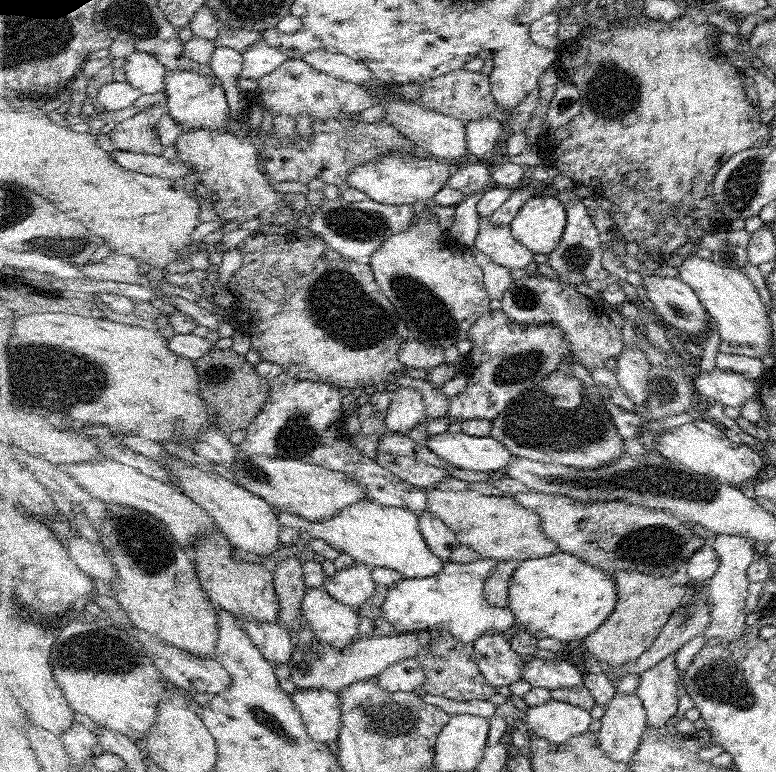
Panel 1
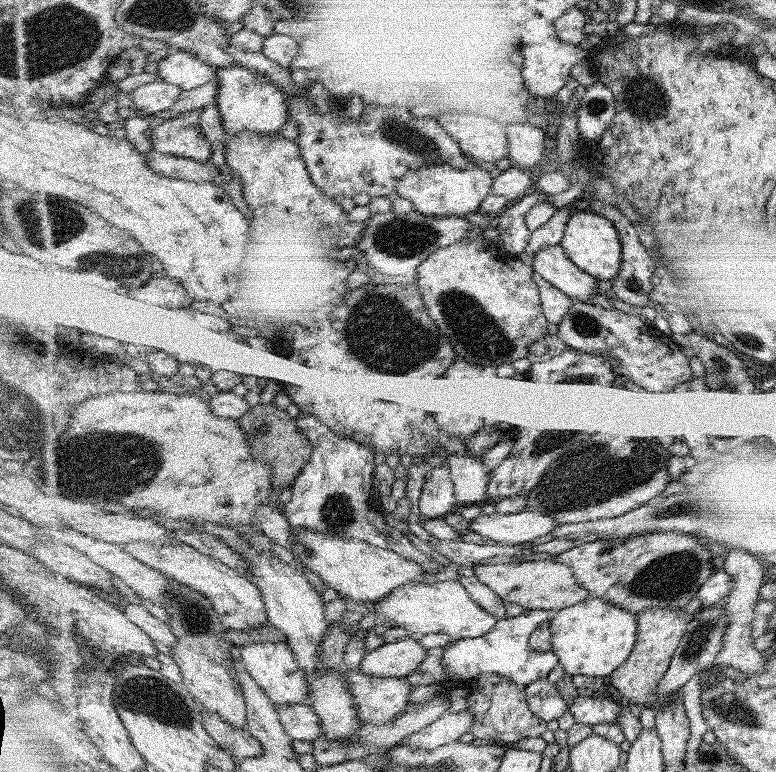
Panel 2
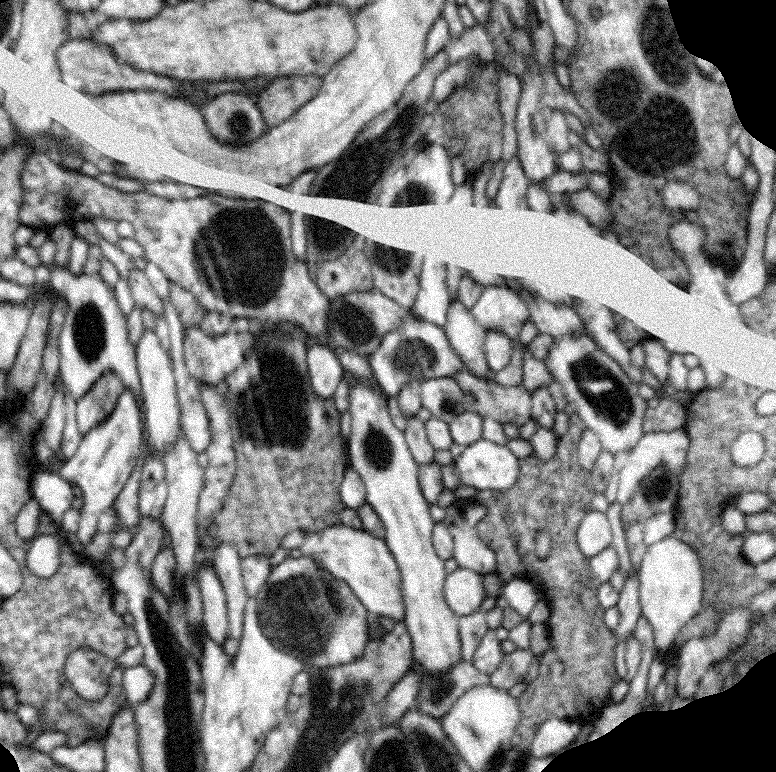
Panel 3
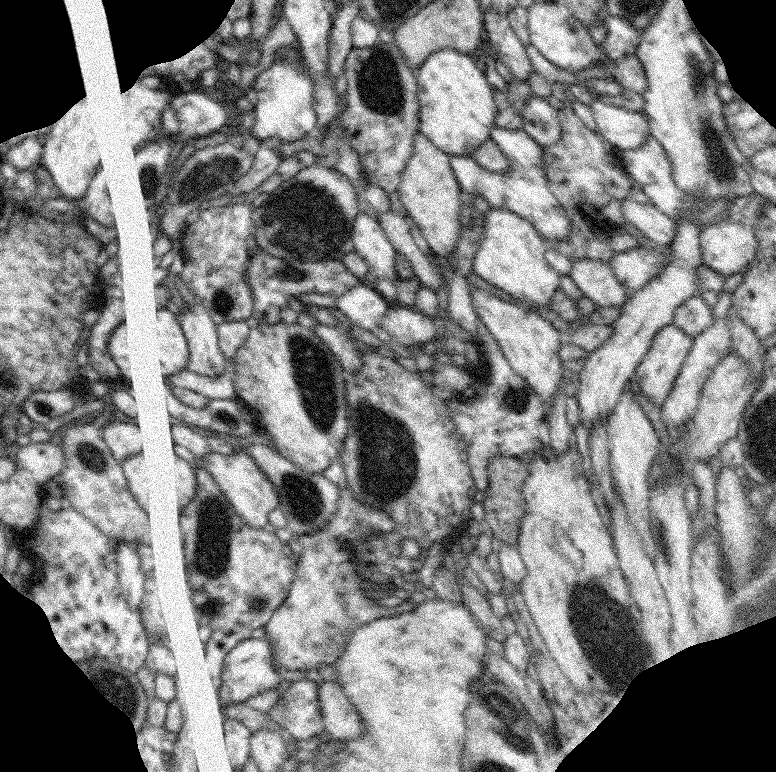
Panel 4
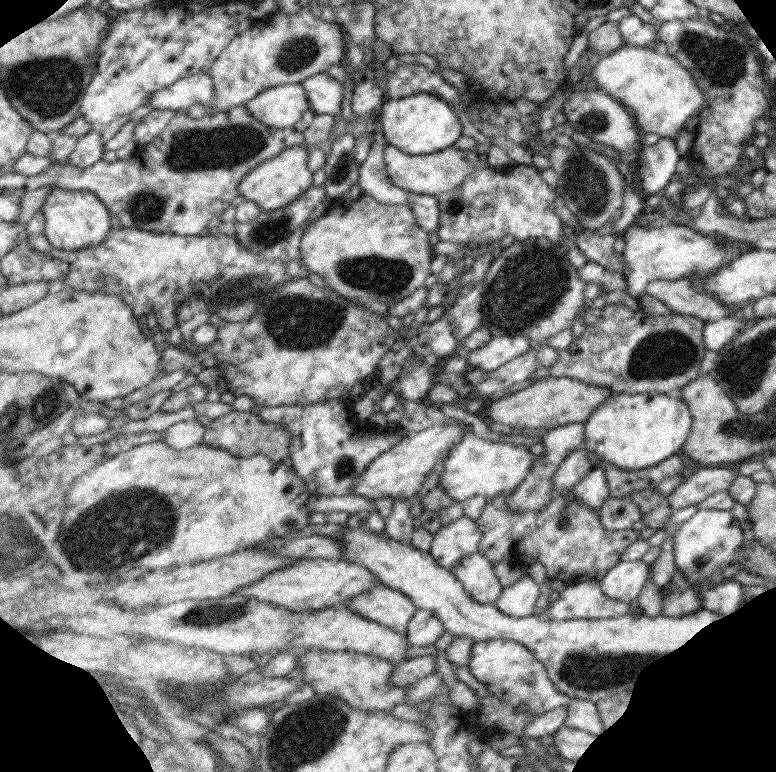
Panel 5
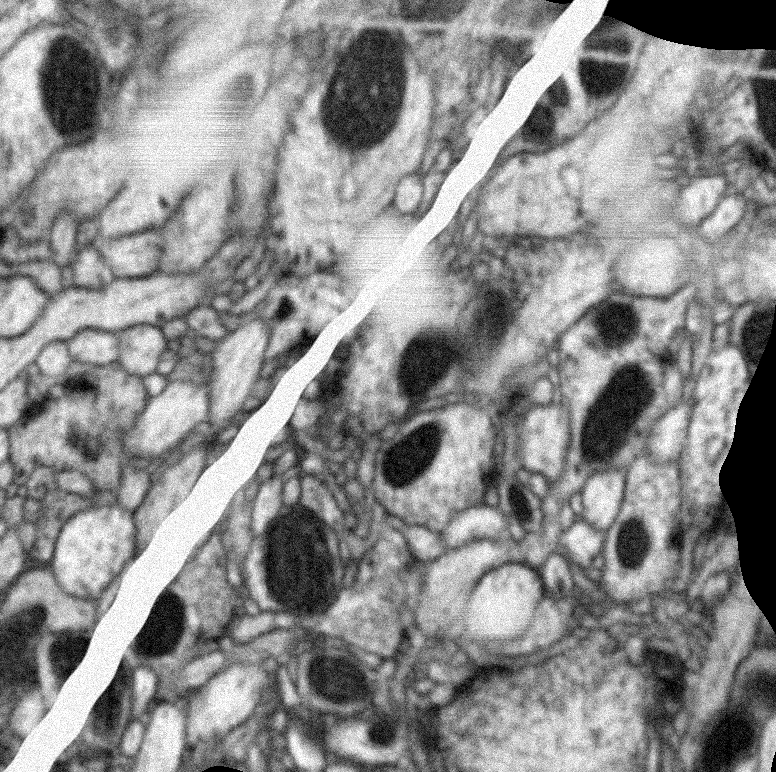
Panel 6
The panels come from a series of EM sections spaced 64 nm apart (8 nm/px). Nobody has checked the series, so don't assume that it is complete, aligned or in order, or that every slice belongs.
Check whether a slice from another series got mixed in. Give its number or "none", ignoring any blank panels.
3

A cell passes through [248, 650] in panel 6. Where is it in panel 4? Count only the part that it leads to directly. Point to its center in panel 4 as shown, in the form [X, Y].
[264, 165]

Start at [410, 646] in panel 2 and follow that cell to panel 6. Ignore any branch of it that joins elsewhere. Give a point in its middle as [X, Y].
[140, 347]

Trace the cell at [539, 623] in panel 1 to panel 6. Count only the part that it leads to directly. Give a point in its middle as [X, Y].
[92, 548]

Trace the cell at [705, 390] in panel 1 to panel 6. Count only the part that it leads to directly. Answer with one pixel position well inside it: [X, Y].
[307, 757]

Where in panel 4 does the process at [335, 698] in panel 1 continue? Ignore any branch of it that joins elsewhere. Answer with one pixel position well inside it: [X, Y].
[728, 242]

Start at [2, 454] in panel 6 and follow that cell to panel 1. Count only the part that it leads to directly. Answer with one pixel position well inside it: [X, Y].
[461, 748]

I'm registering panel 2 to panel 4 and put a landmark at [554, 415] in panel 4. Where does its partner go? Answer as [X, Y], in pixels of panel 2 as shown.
[300, 544]

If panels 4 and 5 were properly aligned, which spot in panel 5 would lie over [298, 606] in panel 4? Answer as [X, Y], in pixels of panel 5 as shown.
[144, 247]

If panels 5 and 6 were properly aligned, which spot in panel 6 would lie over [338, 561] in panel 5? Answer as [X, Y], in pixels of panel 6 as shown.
[215, 249]

